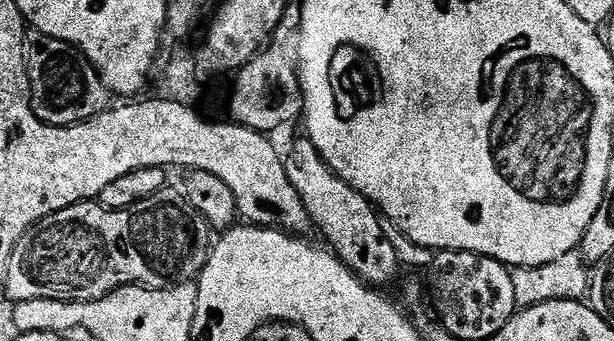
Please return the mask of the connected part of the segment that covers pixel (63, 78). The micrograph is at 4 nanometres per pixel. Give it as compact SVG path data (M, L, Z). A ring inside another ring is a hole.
M33 31L25 41L25 70L29 75L27 82L27 98L29 108L35 113L39 121L46 123L48 127L76 127L78 123L88 123L96 115L101 114L110 106L110 92L100 75L89 64L89 60L81 54L77 48L61 39L45 35L41 31Z

